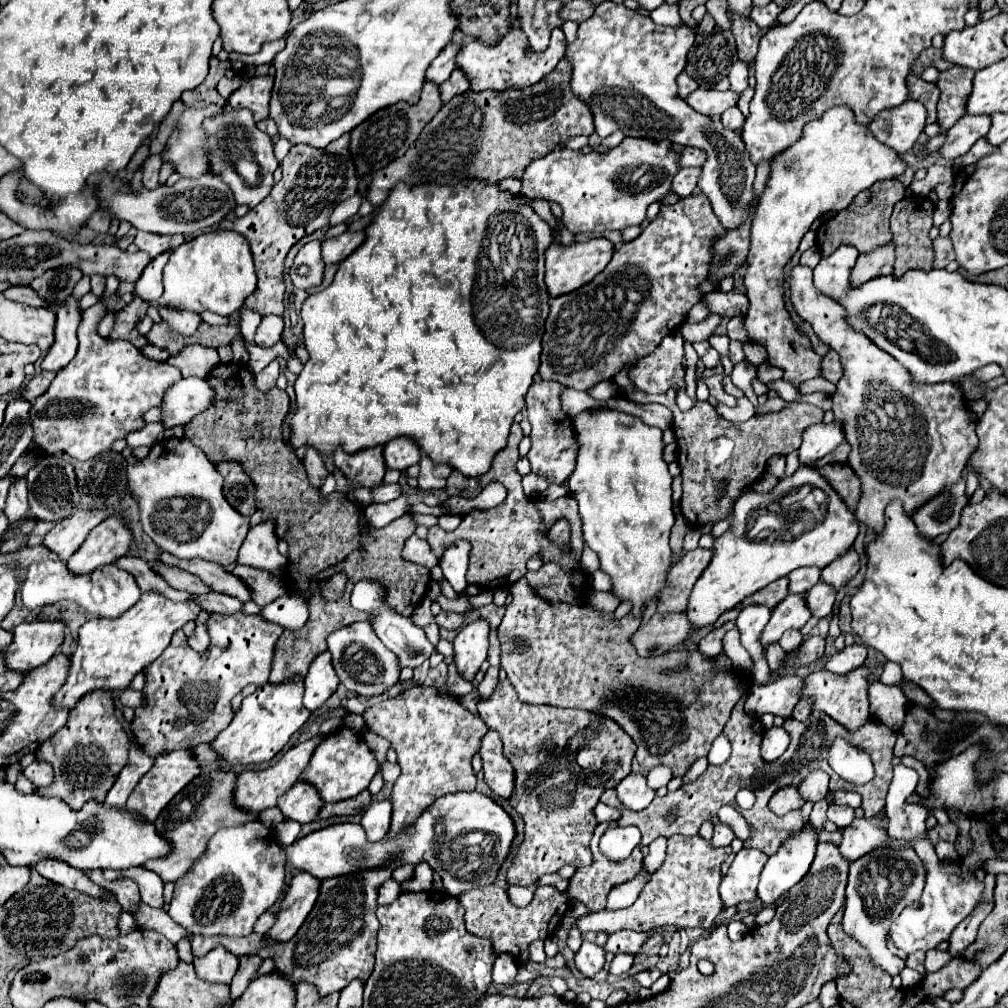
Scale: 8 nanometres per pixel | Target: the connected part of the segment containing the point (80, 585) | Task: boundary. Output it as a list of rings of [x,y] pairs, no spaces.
[[[45,560],[39,564],[31,564],[21,578],[21,598],[29,610],[41,608],[45,604],[55,604],[55,602],[67,598],[67,600],[75,600],[81,608],[85,608],[85,612],[89,612],[93,616],[119,618],[123,612],[127,612],[131,606],[135,606],[139,602],[139,596],[141,596],[141,592],[139,592],[135,578],[129,572],[117,568],[115,564],[103,566],[103,568],[95,570],[93,574],[75,576],[67,570],[65,562]]]

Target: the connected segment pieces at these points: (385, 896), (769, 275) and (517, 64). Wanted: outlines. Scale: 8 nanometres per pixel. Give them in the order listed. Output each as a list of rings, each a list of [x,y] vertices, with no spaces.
[[[389,878],[379,886],[379,904],[391,904],[401,894],[401,886]]]
[[[835,106],[821,118],[811,120],[811,124],[803,126],[801,138],[791,148],[771,158],[771,174],[751,224],[751,250],[745,276],[751,306],[745,314],[745,328],[751,342],[765,344],[771,362],[785,370],[783,380],[793,386],[819,376],[821,356],[811,350],[805,336],[799,336],[783,306],[783,266],[797,252],[803,234],[819,216],[847,208],[859,192],[879,180],[899,178],[905,168],[899,154],[875,140],[867,126],[855,122],[851,108],[843,106]]]
[[[509,28],[507,36],[497,46],[483,46],[479,42],[469,42],[461,46],[457,56],[457,68],[467,76],[467,80],[471,82],[469,90],[473,92],[481,90],[505,92],[507,88],[527,88],[543,80],[557,66],[557,62],[565,56],[565,48],[567,42],[561,28],[553,30],[551,42],[545,52],[531,52],[525,32],[519,28]]]

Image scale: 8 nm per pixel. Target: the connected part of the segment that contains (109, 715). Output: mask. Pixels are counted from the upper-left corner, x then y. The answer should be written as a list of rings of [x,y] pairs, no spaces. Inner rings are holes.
[[[91,692],[79,700],[75,710],[69,712],[67,724],[43,742],[37,750],[39,760],[47,760],[55,770],[55,782],[39,788],[41,796],[59,796],[73,810],[81,810],[85,802],[103,802],[109,788],[115,784],[119,772],[127,764],[129,738],[115,718],[115,704],[109,692]]]

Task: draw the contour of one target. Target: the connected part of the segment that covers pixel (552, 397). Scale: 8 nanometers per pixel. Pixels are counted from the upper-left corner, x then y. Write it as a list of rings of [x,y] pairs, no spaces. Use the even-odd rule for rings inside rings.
[[[539,382],[533,384],[527,392],[527,418],[531,422],[531,450],[527,454],[533,472],[543,474],[549,478],[553,484],[563,484],[567,476],[575,468],[575,458],[577,458],[577,440],[573,432],[571,418],[561,410],[561,394],[563,386],[559,382]]]

